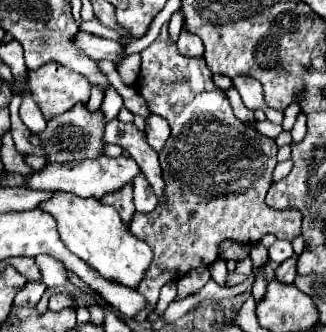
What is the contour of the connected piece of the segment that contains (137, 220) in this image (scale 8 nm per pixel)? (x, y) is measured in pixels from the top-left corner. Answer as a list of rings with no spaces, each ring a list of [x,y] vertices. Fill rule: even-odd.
[[[168,24],[162,26],[158,38],[156,38],[146,50],[142,50],[140,56],[142,56],[142,70],[140,70],[138,80],[136,80],[136,90],[138,90],[138,92],[142,94],[142,98],[146,100],[150,112],[164,116],[164,118],[170,122],[170,128],[172,128],[172,134],[170,134],[170,138],[168,138],[168,142],[166,142],[166,144],[172,144],[172,154],[170,154],[168,150],[162,150],[162,152],[160,152],[160,162],[162,162],[162,166],[164,166],[164,168],[162,168],[162,176],[164,176],[164,186],[166,186],[166,188],[164,188],[164,202],[160,202],[160,204],[156,206],[154,212],[148,212],[148,214],[144,214],[144,212],[134,212],[134,216],[132,216],[130,224],[128,224],[130,232],[132,232],[134,236],[138,236],[140,240],[144,240],[150,248],[152,248],[152,252],[154,252],[152,264],[148,266],[148,272],[144,274],[144,280],[140,280],[136,292],[140,292],[140,294],[144,296],[144,300],[148,300],[148,304],[156,306],[158,290],[160,290],[164,284],[172,282],[172,280],[184,278],[190,270],[196,270],[196,268],[202,268],[202,266],[210,266],[210,264],[218,258],[220,242],[224,242],[224,240],[234,240],[234,242],[238,242],[238,244],[254,244],[254,242],[258,242],[264,234],[274,234],[276,238],[294,240],[294,238],[300,234],[302,214],[298,214],[298,210],[272,210],[272,208],[264,202],[264,196],[266,196],[266,192],[268,192],[268,188],[270,188],[270,184],[272,184],[272,172],[274,172],[274,166],[276,166],[276,154],[274,154],[274,152],[276,152],[276,142],[274,142],[272,138],[266,138],[266,136],[258,134],[258,132],[256,132],[254,128],[250,128],[250,126],[244,126],[244,124],[234,116],[232,106],[230,106],[226,94],[214,84],[212,72],[210,72],[210,68],[208,68],[208,64],[206,64],[204,58],[180,56],[178,48],[176,48],[176,42],[170,40]]]

